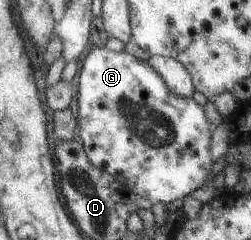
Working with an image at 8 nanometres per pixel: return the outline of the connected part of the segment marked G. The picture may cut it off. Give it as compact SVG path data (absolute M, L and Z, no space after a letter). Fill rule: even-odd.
M94 46L85 53L84 65L80 76L78 76L78 104L77 132L80 135L79 142L85 148L90 162L96 168L111 174L119 183L134 192L135 195L144 196L144 198L150 199L152 203L164 203L166 205L168 202L174 202L178 198L188 197L196 189L201 188L207 176L211 173L213 164L210 157L210 141L214 127L210 126L210 122L206 119L203 106L197 104L192 97L186 98L172 94L164 79L150 66L148 61L138 59L124 50L116 52L111 51L107 47Z

